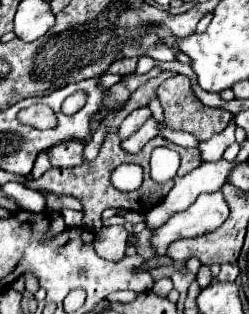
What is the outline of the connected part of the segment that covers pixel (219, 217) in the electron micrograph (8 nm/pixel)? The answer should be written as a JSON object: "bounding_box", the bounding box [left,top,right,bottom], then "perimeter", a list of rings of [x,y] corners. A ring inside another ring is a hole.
{"bounding_box":[151,192,229,254],"perimeter":[[[221,192],[201,194],[187,210],[173,214],[165,226],[153,230],[151,248],[155,254],[163,254],[173,240],[213,232],[223,220],[227,220],[227,216],[229,208]]]}

